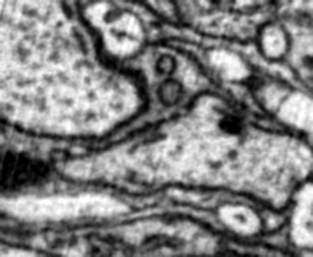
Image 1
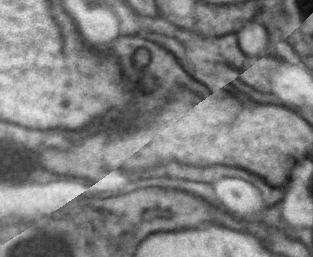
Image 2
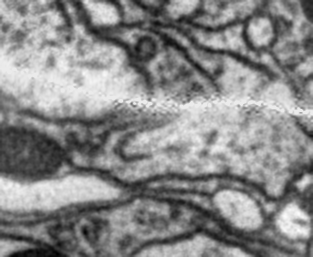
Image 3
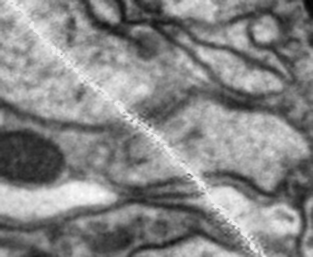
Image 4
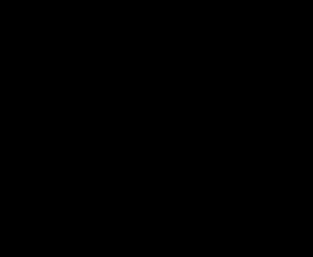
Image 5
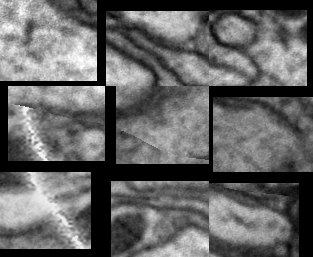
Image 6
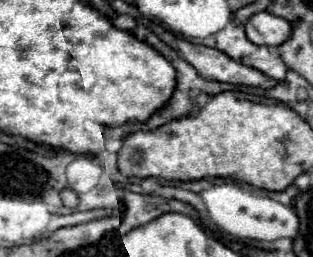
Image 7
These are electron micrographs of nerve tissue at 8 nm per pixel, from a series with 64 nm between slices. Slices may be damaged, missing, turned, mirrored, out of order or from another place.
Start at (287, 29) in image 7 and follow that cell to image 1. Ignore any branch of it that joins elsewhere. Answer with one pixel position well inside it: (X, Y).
(273, 41)

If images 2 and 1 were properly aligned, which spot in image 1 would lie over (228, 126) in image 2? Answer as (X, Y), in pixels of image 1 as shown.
(232, 153)

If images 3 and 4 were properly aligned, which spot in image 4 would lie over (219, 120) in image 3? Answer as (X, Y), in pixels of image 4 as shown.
(207, 117)

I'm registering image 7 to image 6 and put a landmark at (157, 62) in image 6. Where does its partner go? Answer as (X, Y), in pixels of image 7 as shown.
(176, 55)

